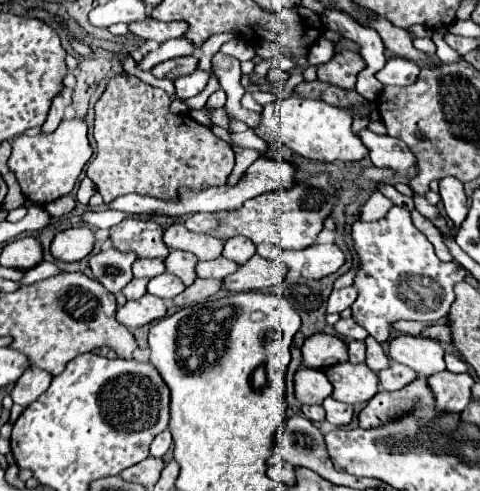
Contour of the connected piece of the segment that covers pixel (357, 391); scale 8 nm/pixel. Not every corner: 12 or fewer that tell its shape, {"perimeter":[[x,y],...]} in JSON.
{"perimeter":[[365,363],[325,369],[333,399],[367,403],[379,377]]}

